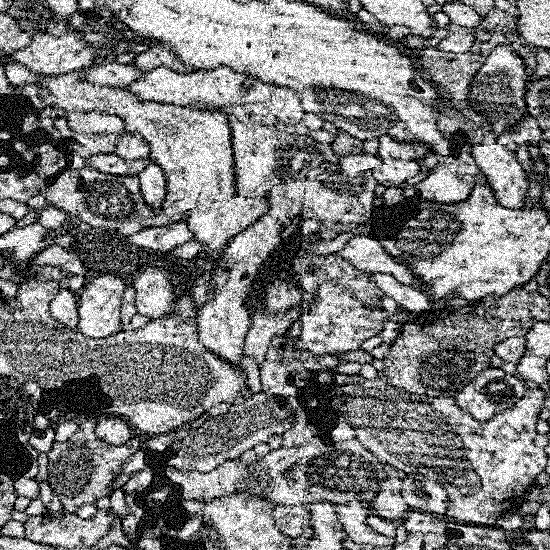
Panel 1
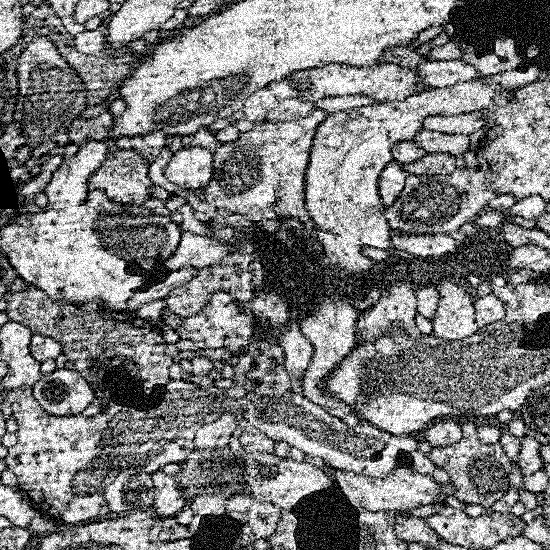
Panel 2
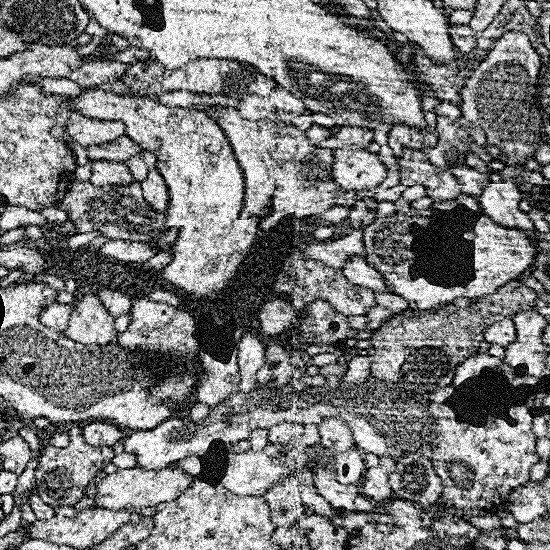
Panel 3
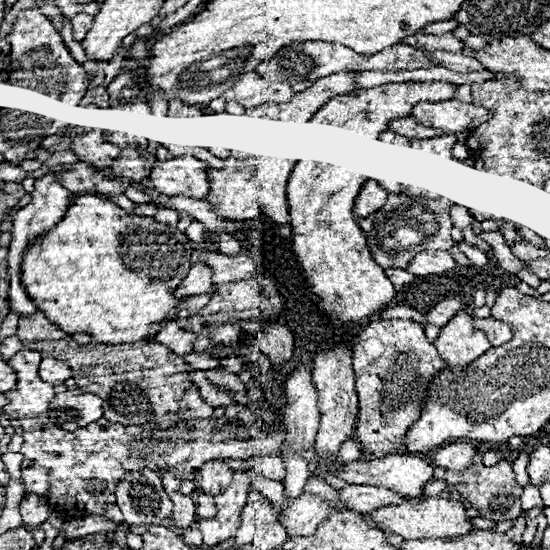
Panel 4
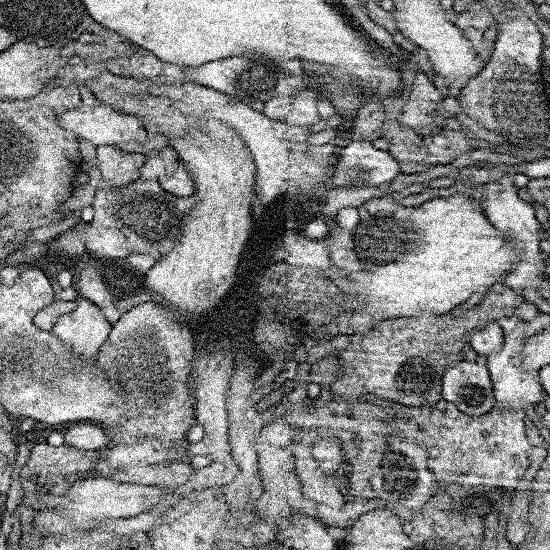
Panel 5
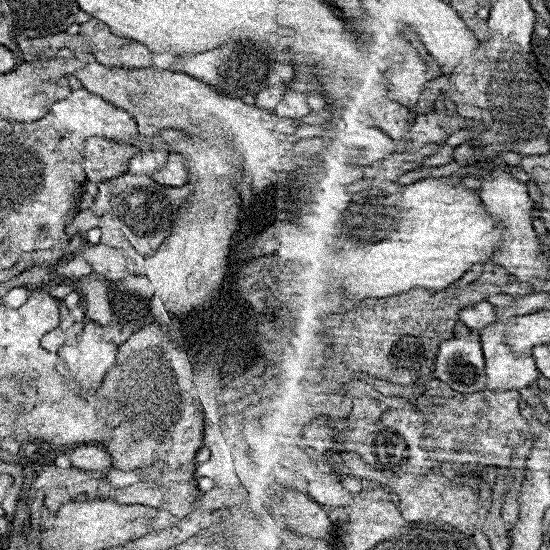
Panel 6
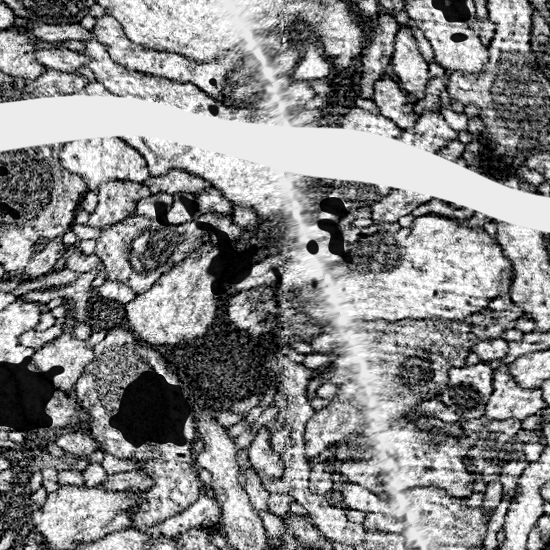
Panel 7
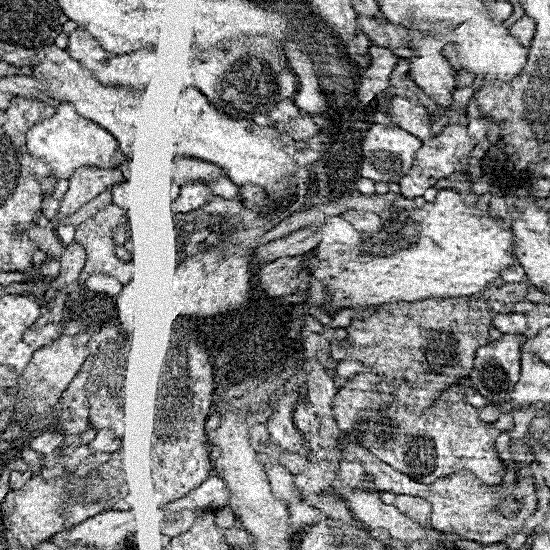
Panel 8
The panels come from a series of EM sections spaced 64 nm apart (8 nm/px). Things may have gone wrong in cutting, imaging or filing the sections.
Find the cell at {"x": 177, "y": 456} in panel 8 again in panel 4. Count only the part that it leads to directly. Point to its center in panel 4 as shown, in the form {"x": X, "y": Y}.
{"x": 392, "y": 362}

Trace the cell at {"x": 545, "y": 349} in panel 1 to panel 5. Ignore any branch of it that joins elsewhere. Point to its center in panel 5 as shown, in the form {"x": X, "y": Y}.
{"x": 515, "y": 387}

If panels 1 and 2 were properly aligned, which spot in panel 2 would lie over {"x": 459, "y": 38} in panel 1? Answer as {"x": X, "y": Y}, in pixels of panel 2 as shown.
{"x": 86, "y": 37}

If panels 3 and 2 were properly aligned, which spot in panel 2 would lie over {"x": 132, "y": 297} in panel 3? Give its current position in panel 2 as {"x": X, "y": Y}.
{"x": 413, "y": 293}

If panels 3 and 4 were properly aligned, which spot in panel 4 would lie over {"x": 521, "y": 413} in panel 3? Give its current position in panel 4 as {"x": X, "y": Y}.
{"x": 36, "y": 436}

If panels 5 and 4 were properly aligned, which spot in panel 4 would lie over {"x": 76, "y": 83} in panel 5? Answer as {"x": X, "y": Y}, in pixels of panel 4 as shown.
{"x": 475, "y": 77}

